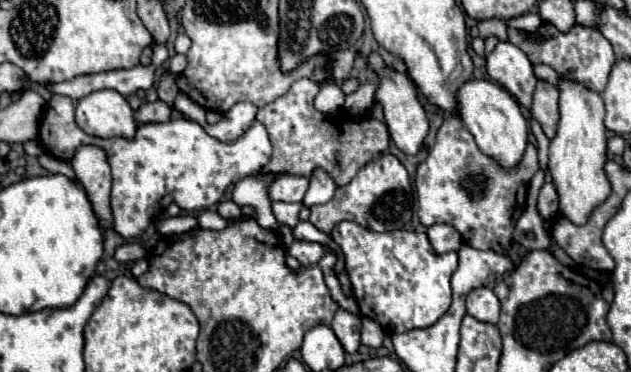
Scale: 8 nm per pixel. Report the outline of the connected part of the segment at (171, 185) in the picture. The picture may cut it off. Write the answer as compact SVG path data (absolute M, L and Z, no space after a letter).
M61 96L61 110L47 110L47 130L43 130L39 142L47 152L63 160L73 158L81 144L95 144L107 152L113 170L113 228L123 238L139 236L171 202L187 212L217 204L229 184L259 172L271 158L271 142L261 122L253 122L231 144L209 136L195 120L183 116L169 122L139 124L135 138L89 136L75 124L73 100L67 96Z

